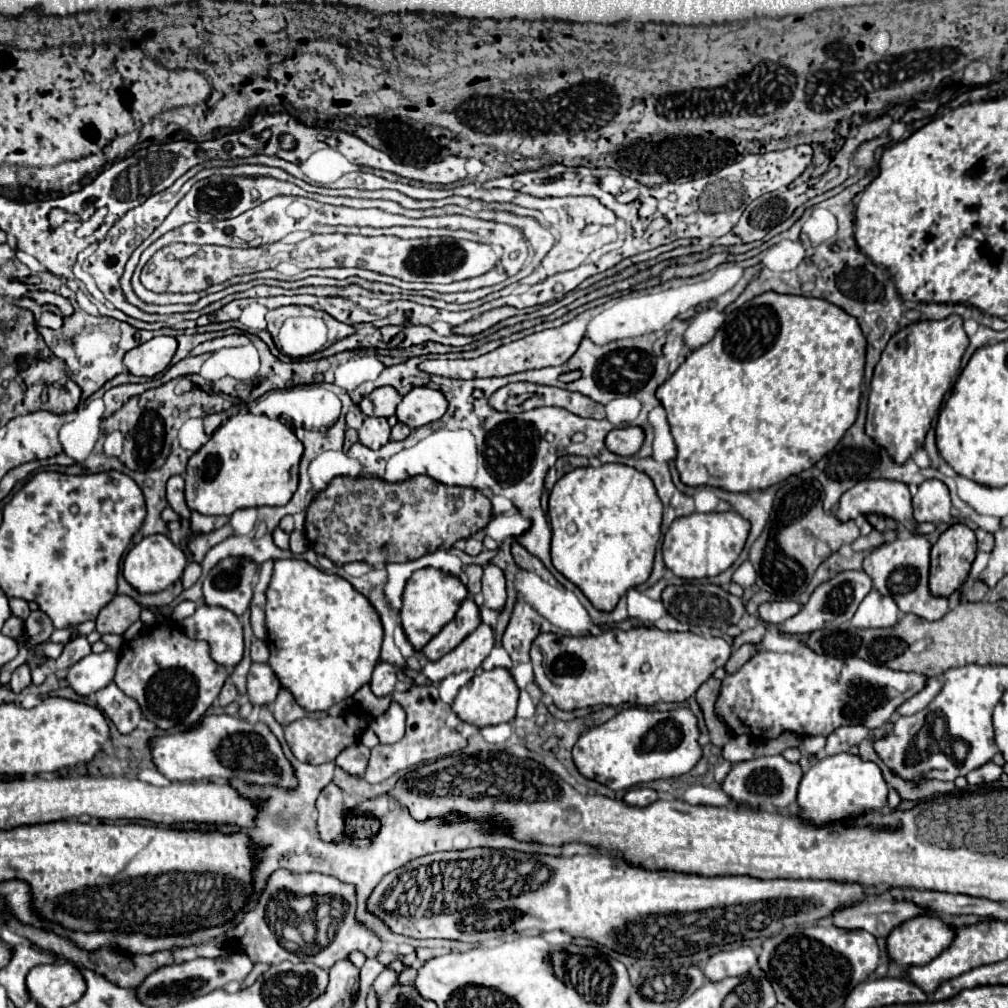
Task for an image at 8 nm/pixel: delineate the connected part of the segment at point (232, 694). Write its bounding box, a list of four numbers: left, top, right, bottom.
[217,679,237,707]

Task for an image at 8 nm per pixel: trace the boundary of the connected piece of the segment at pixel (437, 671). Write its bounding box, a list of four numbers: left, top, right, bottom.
[423,623,495,683]

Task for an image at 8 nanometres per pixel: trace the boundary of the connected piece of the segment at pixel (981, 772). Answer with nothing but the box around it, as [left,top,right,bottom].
[967,761,1003,785]

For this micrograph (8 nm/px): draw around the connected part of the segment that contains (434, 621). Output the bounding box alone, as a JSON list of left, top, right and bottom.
[401,567,469,651]

